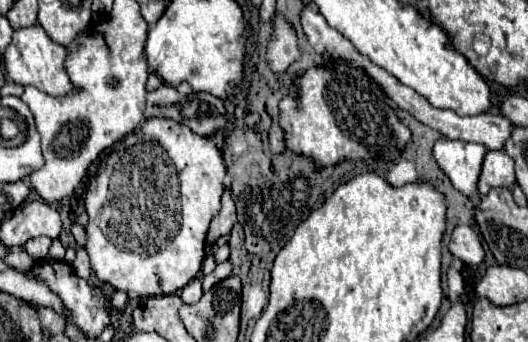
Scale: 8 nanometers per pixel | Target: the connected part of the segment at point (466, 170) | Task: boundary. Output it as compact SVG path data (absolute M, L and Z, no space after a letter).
M439 139L433 147L433 155L439 167L447 173L453 187L463 195L475 199L479 197L479 175L483 169L487 149L479 143Z

